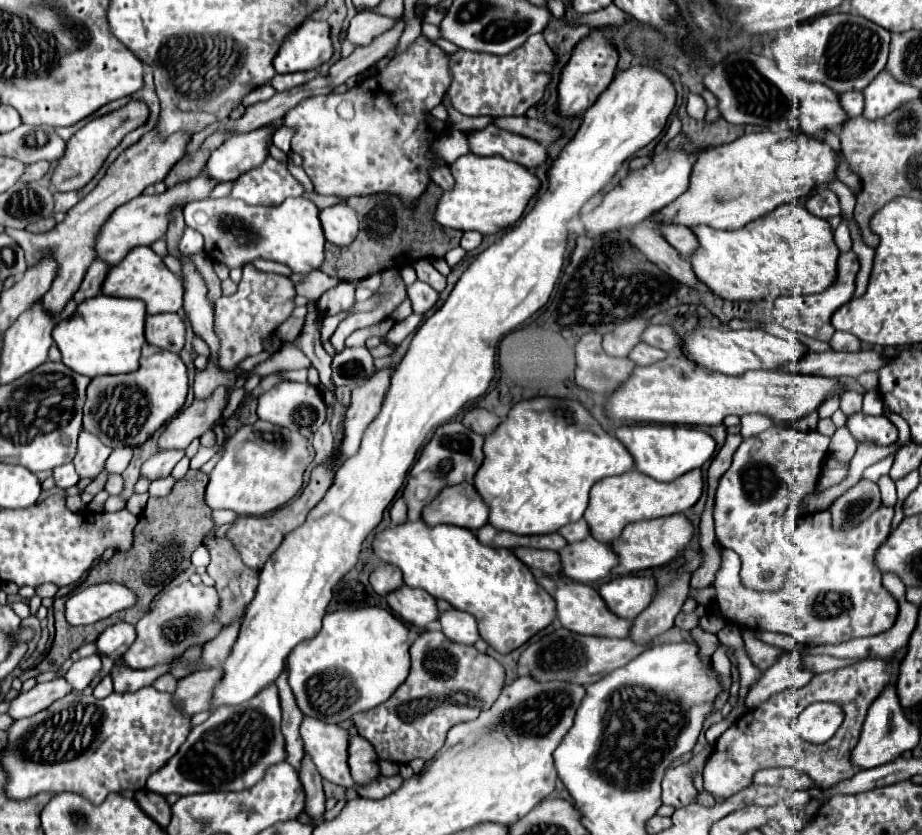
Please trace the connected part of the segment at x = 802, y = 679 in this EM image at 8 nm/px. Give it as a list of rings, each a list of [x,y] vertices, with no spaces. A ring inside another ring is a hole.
[[[790,651],[780,657],[754,685],[752,685],[744,700],[748,709],[753,709],[784,689],[804,687],[812,679],[812,673],[806,671],[800,663],[800,653]]]

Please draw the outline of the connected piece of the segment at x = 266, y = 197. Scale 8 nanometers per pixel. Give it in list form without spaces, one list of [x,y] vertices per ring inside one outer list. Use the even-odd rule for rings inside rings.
[[[266,157],[260,167],[250,169],[240,175],[230,191],[232,199],[240,199],[246,205],[280,205],[280,201],[288,197],[302,197],[304,185],[292,177],[290,161],[276,161],[274,157]]]

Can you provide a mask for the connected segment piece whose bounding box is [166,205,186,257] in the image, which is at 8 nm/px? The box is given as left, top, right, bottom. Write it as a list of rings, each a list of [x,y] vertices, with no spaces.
[[[176,205],[170,213],[170,223],[168,223],[168,233],[166,233],[166,241],[168,241],[168,251],[174,255],[174,257],[180,257],[176,253],[176,237],[180,237],[180,233],[184,231],[184,217],[182,217],[182,209],[184,205]]]

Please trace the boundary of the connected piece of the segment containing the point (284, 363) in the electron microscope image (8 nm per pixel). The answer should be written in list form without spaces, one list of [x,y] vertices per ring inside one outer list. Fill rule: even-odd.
[[[284,345],[268,361],[256,365],[246,377],[270,375],[270,373],[276,373],[276,371],[286,371],[286,369],[308,369],[308,367],[312,367],[312,361],[304,353],[300,353],[300,349],[296,349],[294,345]]]

